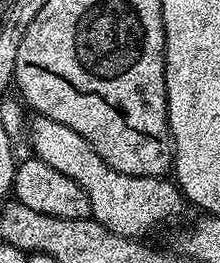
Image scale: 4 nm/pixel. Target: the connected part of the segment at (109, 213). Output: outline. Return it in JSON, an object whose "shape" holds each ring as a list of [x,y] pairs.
{"shape":[[[41,114],[27,127],[30,150],[41,162],[54,167],[82,187],[91,203],[90,216],[108,230],[130,239],[146,236],[156,225],[173,221],[187,210],[187,202],[178,186],[167,177],[133,176],[117,172],[77,131]]]}

